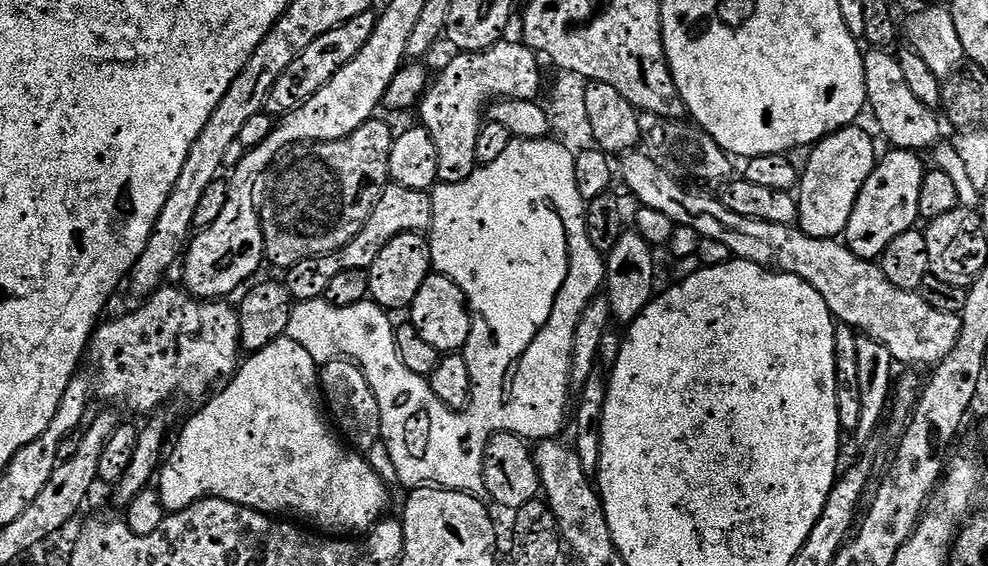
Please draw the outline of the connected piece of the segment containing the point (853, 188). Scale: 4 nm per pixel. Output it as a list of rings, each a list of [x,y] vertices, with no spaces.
[[[858,124],[844,125],[817,141],[809,151],[811,154],[800,172],[801,178],[798,182],[796,198],[797,209],[802,212],[826,210],[828,224],[836,232],[843,229],[861,186],[865,184],[866,178],[876,165],[874,144],[869,134],[860,126]]]

